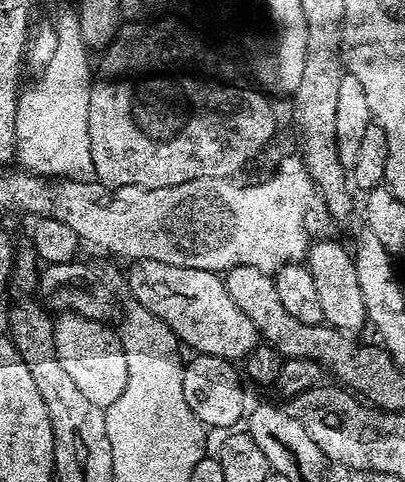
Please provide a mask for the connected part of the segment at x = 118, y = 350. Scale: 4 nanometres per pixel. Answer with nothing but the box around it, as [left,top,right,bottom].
[53,312,127,409]

